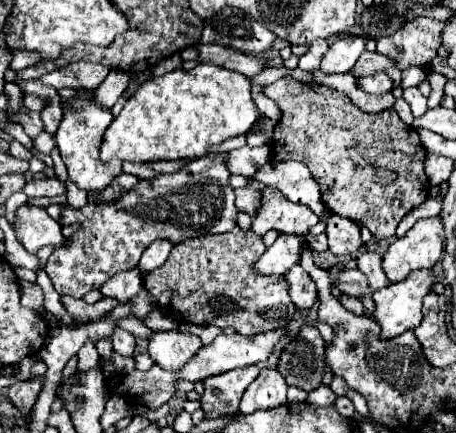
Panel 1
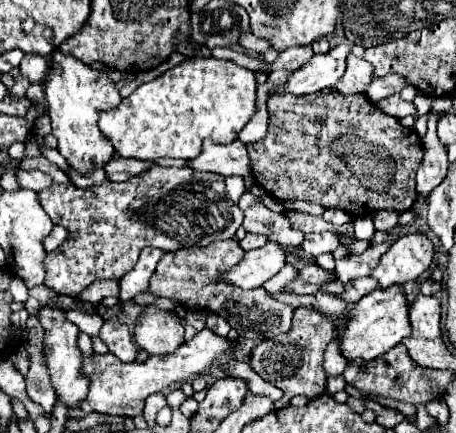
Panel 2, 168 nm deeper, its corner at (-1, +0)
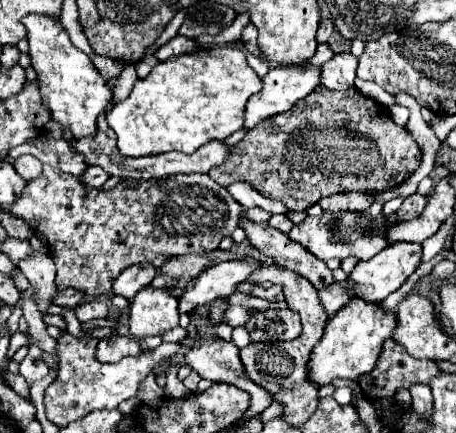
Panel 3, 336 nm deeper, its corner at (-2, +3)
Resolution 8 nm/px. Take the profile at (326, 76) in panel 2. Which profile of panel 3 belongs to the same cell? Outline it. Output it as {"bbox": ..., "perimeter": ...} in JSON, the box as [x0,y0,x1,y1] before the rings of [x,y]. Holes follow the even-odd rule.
{"bbox":[243,67,319,129],"perimeter":[[[271,67],[269,73],[263,77],[263,89],[253,95],[247,101],[247,109],[245,109],[245,125],[243,129],[253,129],[259,121],[265,121],[277,113],[285,113],[289,111],[299,99],[303,99],[305,95],[309,95],[317,85],[319,85],[319,67],[307,67],[307,69],[295,69],[295,67]]]}

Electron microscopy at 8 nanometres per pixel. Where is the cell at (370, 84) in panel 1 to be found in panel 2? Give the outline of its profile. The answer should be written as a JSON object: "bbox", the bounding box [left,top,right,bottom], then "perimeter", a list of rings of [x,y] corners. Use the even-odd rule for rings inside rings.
{"bbox":[334,54,372,94],"perimeter":[[[350,54],[348,56],[348,66],[344,76],[334,84],[334,88],[342,94],[356,94],[356,92],[366,92],[370,82],[372,82],[372,66],[364,62],[362,58]]]}

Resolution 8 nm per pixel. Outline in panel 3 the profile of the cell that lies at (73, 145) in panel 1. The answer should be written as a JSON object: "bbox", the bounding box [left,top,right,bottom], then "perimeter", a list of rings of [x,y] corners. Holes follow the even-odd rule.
{"bbox":[21,15,111,139],"perimeter":[[[25,15],[21,21],[27,27],[29,57],[33,69],[37,71],[43,105],[51,111],[53,119],[61,127],[71,129],[77,139],[93,135],[97,131],[97,115],[103,113],[111,101],[111,91],[105,85],[105,79],[99,75],[89,55],[71,43],[67,31],[57,19],[45,15]]]}

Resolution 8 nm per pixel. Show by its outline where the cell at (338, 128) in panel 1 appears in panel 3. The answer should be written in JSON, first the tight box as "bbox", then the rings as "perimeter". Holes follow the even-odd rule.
{"bbox":[209,85,421,211],"perimeter":[[[319,85],[305,99],[297,101],[287,113],[279,113],[267,121],[261,121],[251,129],[229,153],[229,161],[209,171],[209,177],[219,185],[229,187],[231,183],[245,181],[269,199],[283,201],[293,211],[305,211],[315,205],[321,197],[341,191],[363,191],[381,193],[401,185],[421,163],[421,149],[405,127],[399,127],[387,107],[373,99],[367,99],[357,89],[337,93]]]}

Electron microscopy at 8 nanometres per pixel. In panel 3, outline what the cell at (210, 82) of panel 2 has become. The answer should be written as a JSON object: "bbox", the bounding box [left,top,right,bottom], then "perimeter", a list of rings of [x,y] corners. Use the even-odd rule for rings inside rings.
{"bbox":[107,45,261,157],"perimeter":[[[231,45],[199,49],[197,53],[187,53],[187,55],[179,55],[169,61],[157,63],[145,79],[135,81],[129,97],[117,103],[107,113],[107,123],[117,135],[117,147],[121,155],[145,157],[145,155],[159,155],[167,151],[195,153],[201,145],[213,139],[223,141],[231,133],[239,131],[243,127],[245,105],[249,97],[259,91],[261,91],[261,79],[247,65],[245,53],[241,49]]]}

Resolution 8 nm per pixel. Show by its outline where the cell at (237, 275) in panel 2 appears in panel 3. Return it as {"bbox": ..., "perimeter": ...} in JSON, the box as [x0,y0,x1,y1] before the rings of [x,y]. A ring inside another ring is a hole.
{"bbox":[179,259,259,315],"perimeter":[[[241,259],[217,263],[201,271],[193,281],[189,281],[189,285],[185,285],[185,293],[179,299],[179,313],[189,315],[197,307],[211,303],[217,297],[227,297],[235,293],[235,287],[243,283],[257,265],[259,261]]]}

